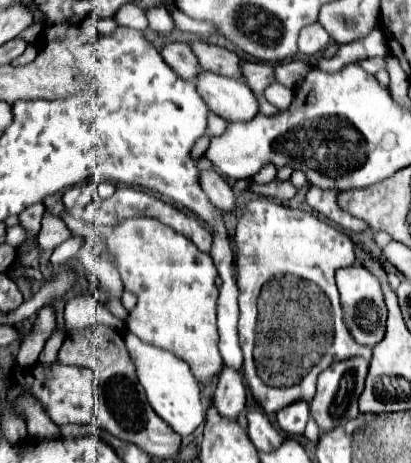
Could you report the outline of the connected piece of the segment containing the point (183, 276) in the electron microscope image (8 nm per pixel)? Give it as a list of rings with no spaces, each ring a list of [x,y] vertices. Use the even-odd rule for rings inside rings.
[[[138,216],[138,218],[116,222],[112,228],[106,228],[106,230],[100,228],[100,234],[102,234],[100,248],[112,256],[114,266],[122,276],[124,288],[128,288],[130,292],[138,296],[138,304],[130,312],[130,318],[126,322],[128,332],[136,334],[146,344],[172,352],[176,358],[184,360],[190,366],[196,380],[210,382],[224,368],[222,356],[218,352],[218,330],[216,330],[218,288],[214,280],[218,274],[210,254],[200,252],[194,246],[194,242],[190,242],[190,238],[186,238],[184,234],[178,234],[174,228],[150,216]]]

